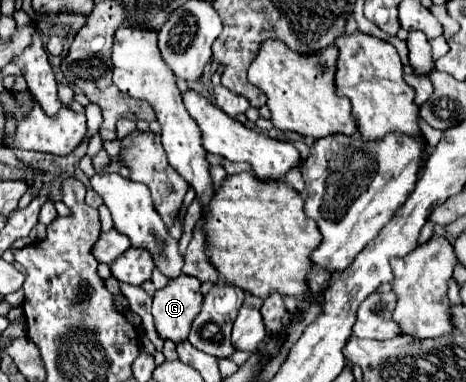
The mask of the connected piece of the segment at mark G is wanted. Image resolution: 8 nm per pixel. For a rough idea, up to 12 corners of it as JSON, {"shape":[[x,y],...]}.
{"shape":[[180,275],[154,293],[162,339],[180,343],[202,307],[198,279]]}

